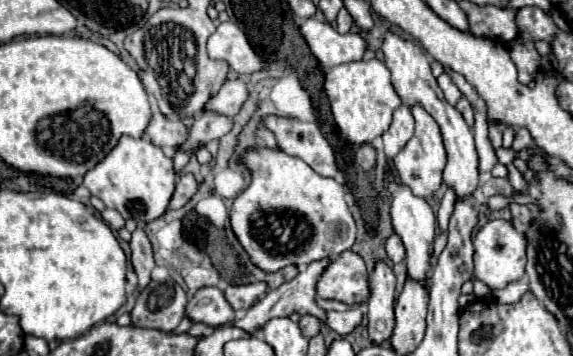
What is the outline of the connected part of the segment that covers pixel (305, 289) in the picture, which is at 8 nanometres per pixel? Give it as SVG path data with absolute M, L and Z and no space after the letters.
M330 260L312 262L312 264L310 264L304 272L300 272L294 280L284 282L284 284L282 284L280 288L276 288L276 290L270 290L270 292L264 296L264 300L260 298L248 312L244 312L240 318L236 318L234 324L240 326L240 328L244 328L246 332L254 332L258 326L264 326L268 320L272 320L272 318L282 318L282 316L290 316L292 312L312 314L312 316L316 316L320 322L326 324L326 312L314 304L314 296L316 296L316 284L318 284L322 272L328 268L328 264L330 264Z

